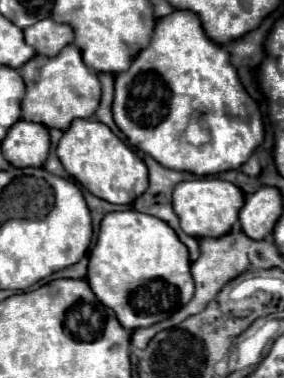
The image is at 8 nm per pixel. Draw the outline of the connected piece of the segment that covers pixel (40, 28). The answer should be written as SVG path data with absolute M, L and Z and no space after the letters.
M43 19L25 29L25 41L35 47L39 55L55 57L65 45L73 43L73 29L69 25L55 23L53 19Z

